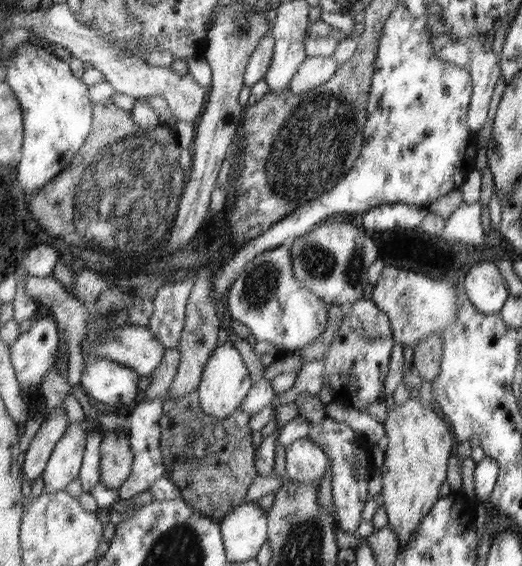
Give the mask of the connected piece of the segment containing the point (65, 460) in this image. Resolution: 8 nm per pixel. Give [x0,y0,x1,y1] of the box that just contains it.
[41,419,92,492]

